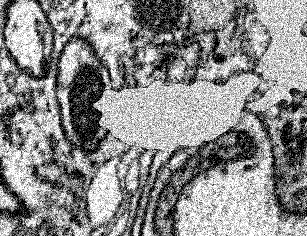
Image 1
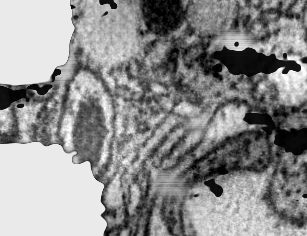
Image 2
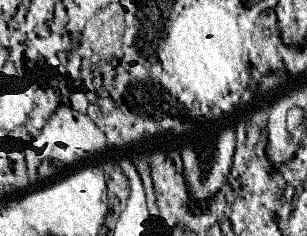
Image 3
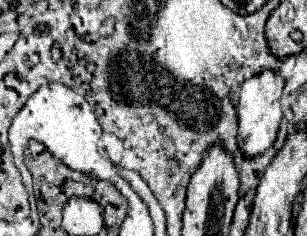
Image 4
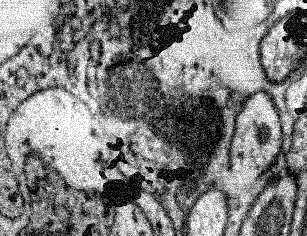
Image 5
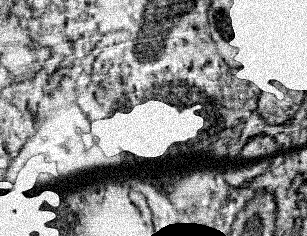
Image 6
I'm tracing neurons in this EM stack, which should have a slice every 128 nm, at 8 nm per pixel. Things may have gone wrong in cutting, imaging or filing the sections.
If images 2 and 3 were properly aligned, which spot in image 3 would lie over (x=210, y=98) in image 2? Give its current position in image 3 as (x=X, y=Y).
(x=106, y=124)

